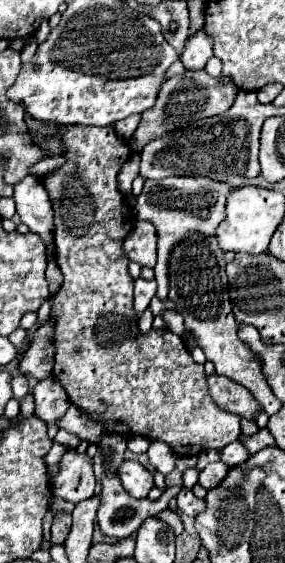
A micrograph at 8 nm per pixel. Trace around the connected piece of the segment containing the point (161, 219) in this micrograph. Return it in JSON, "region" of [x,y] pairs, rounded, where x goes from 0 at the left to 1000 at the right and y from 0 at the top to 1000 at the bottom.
{"region":[[[600,313],[565,320],[516,318],[505,323],[491,346],[509,355],[477,355],[474,384],[495,391],[523,391],[551,405],[551,448],[558,462],[544,480],[544,501],[551,501],[551,526],[565,533],[586,529],[586,462],[593,448],[607,444],[607,433],[621,426],[642,426],[663,412],[705,412],[719,419],[754,416],[768,394],[789,387],[789,352],[804,345],[811,330],[789,323],[733,320],[733,316],[684,316],[684,313]]]}

